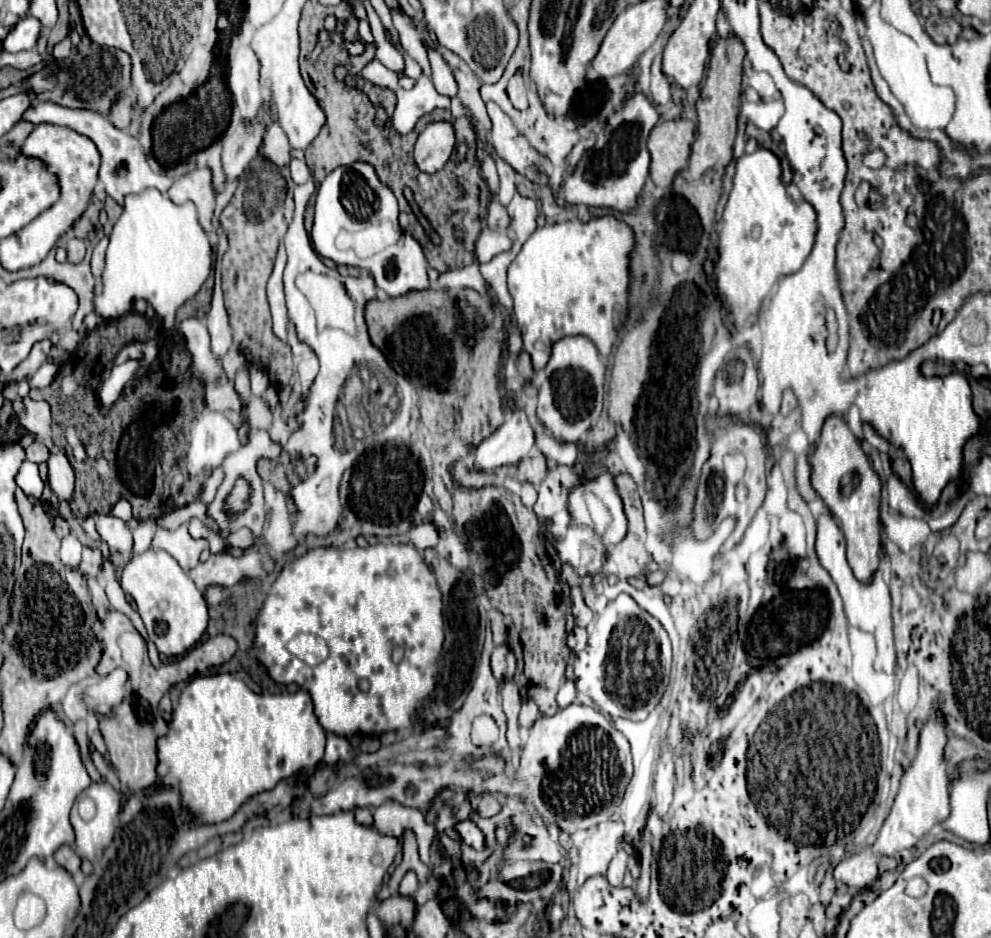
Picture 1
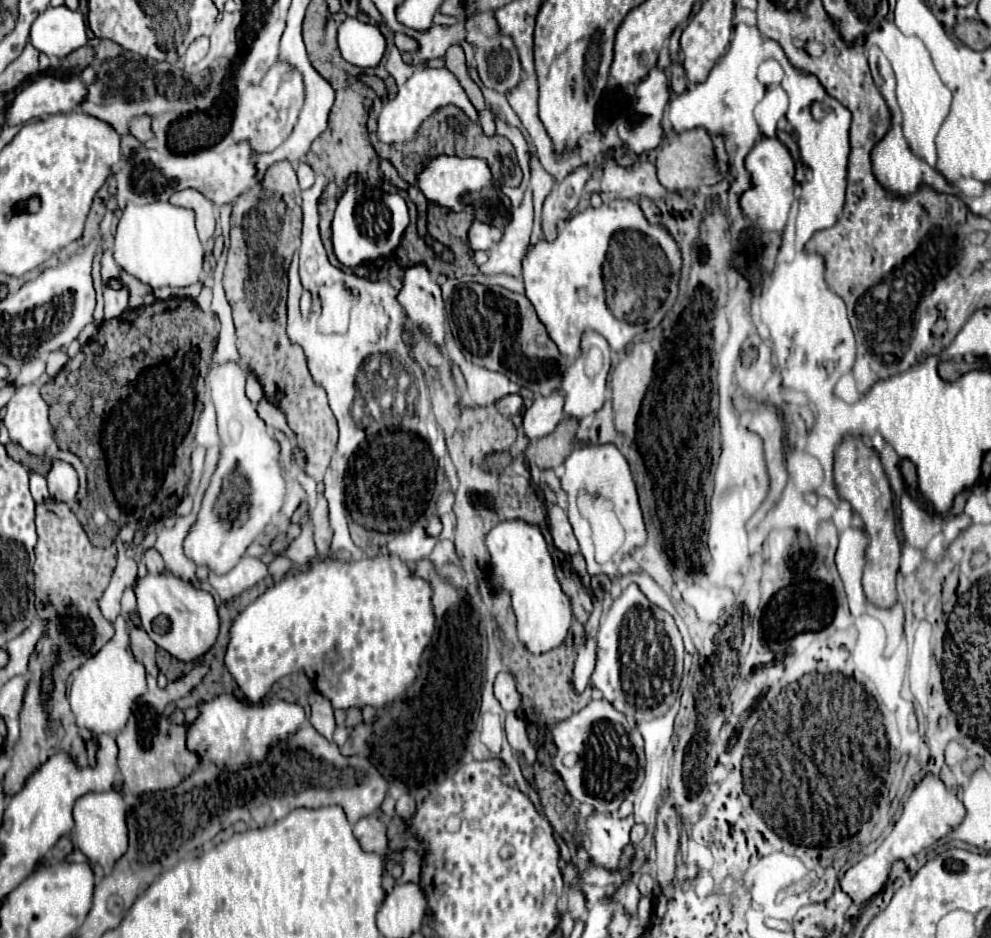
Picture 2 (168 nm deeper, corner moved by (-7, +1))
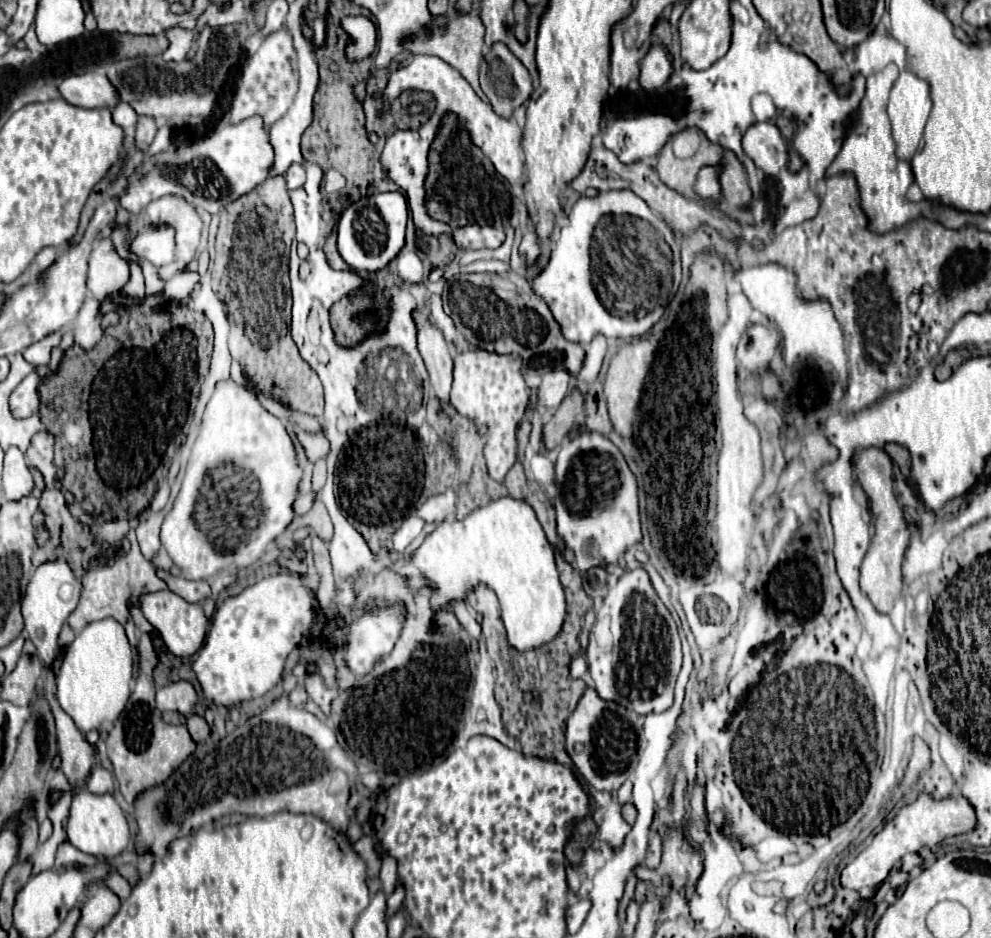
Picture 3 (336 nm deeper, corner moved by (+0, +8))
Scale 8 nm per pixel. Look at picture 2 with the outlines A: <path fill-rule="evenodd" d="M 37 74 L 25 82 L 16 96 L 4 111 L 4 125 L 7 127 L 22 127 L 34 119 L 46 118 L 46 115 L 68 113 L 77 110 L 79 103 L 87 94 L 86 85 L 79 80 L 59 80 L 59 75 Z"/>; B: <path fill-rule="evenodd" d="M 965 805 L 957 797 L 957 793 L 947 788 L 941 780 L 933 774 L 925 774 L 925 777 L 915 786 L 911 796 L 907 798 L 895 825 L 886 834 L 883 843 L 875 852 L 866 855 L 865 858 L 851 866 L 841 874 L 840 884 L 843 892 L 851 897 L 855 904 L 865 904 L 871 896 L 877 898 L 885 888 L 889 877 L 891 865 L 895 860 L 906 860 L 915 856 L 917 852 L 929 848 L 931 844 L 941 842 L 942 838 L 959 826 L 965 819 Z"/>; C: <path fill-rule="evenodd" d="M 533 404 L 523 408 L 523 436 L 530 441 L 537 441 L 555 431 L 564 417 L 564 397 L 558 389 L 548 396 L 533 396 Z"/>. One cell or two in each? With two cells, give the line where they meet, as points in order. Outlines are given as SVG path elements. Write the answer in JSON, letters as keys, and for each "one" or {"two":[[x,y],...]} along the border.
{"A":"one","B":"one","C":"one"}

